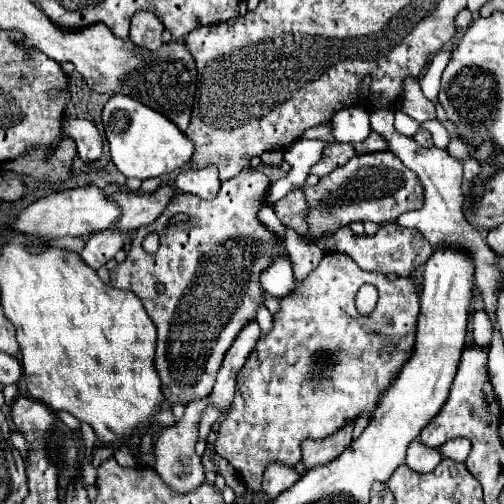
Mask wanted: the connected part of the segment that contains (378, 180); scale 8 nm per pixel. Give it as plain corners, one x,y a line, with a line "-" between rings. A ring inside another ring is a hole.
392,151
352,157
344,167
320,177
314,187
306,185
302,191
308,203
308,233
302,237
306,245
316,245
326,235
348,227
354,221
372,221
378,225
392,223
400,213
424,205
424,187
420,179

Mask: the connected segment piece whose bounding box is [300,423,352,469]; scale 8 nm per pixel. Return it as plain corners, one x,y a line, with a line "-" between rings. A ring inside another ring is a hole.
352,423
346,425
346,429
340,429
340,433
334,433
332,437
326,437
324,441
312,441
306,439
302,447
302,463
306,469
326,465
342,455
342,451
352,443

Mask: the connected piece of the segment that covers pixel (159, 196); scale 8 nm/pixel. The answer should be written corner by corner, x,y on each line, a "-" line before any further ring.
162,185
158,191
148,193
148,195
116,191
112,193
112,197
122,207
122,217
114,227
116,229
138,229
138,227
154,223
164,213
172,197
176,197
176,191
172,185

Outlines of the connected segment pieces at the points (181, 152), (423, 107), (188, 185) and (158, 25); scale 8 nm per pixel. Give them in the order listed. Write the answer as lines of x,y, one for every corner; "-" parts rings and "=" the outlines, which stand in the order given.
114,95
106,103
102,111
102,121
112,161
118,167
118,171
124,173
126,177
136,177
144,181
150,177
174,173
184,165
188,165
194,153
194,143
176,125
172,125
168,117
126,95
=
404,81
404,101
400,103
400,111
410,115
414,121
436,119
436,109
432,101
424,97
418,81
=
208,165
204,169
184,169
178,173
174,185
182,193
192,193
202,199
212,199
220,189
218,169
216,165
=
140,11
132,17
130,39
138,47
156,51
162,45
162,31
164,31
162,21
150,11

